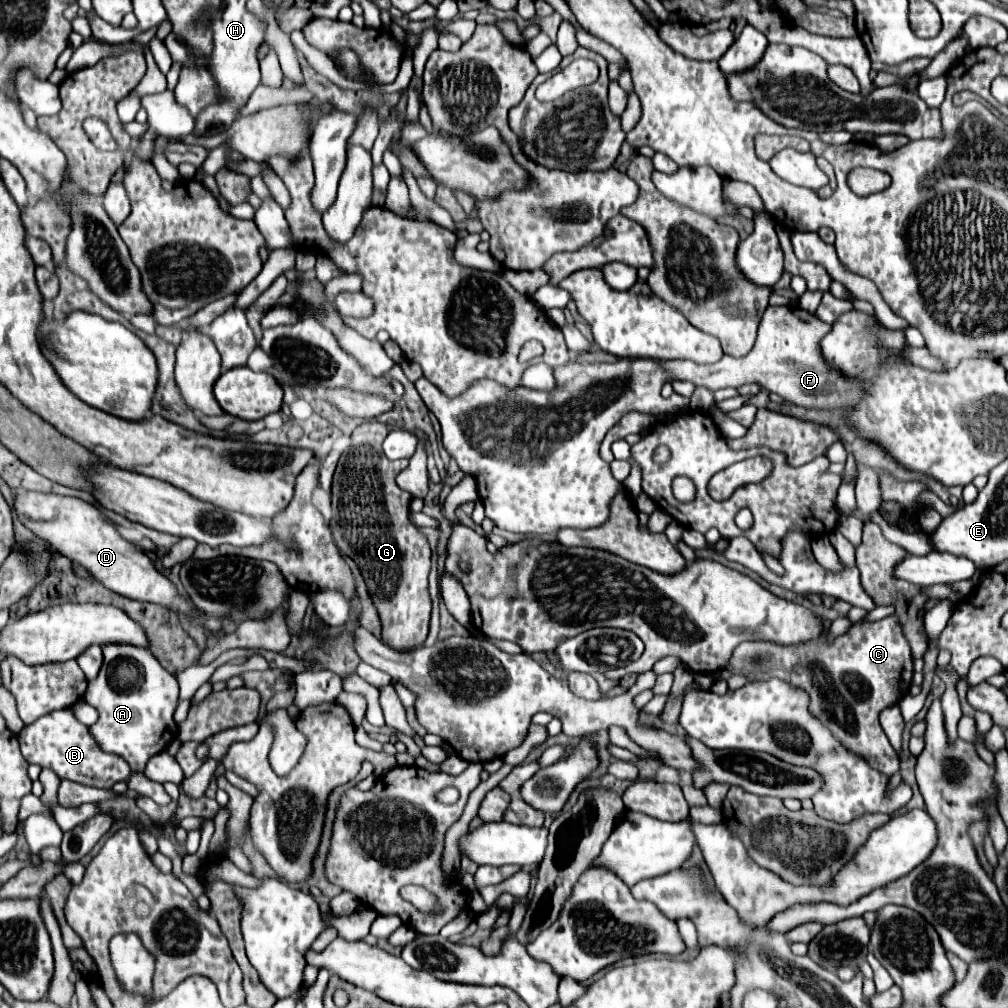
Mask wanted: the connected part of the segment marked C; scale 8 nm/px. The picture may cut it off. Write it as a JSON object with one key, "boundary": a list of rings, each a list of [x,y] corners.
{"boundary":[[[896,616],[856,624],[830,646],[820,644],[818,638],[796,646],[744,642],[734,650],[726,670],[742,674],[752,682],[782,678],[800,686],[812,698],[810,712],[816,714],[848,750],[864,756],[872,768],[886,776],[892,776],[900,768],[900,758],[878,722],[878,714],[886,706],[898,704],[912,684],[910,646]]]}

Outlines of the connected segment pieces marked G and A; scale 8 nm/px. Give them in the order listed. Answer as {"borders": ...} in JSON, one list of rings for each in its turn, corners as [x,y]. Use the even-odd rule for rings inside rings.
{"borders":[[[[370,442],[370,446],[366,448],[372,448],[368,450],[366,454],[354,454],[352,452],[344,452],[338,460],[338,466],[336,466],[336,472],[334,472],[334,482],[332,482],[332,534],[334,534],[334,540],[336,540],[336,546],[346,554],[350,556],[362,570],[362,576],[366,578],[366,584],[368,584],[368,590],[372,594],[372,600],[374,600],[374,606],[378,608],[378,614],[380,614],[380,620],[382,620],[382,642],[392,646],[392,648],[398,648],[398,650],[406,650],[406,648],[416,648],[420,644],[424,644],[426,636],[428,636],[428,624],[430,624],[430,594],[428,594],[428,574],[430,574],[430,558],[432,558],[432,550],[430,550],[430,544],[428,544],[428,538],[426,534],[420,532],[418,526],[412,524],[410,520],[410,500],[412,500],[412,494],[406,492],[406,490],[400,490],[394,482],[394,478],[404,470],[408,468],[408,460],[388,460],[384,456],[382,450],[376,450],[376,444],[378,442]]],[[[108,644],[104,650],[104,664],[100,674],[88,682],[88,690],[84,694],[84,700],[88,704],[92,704],[100,718],[94,726],[90,726],[92,738],[96,740],[96,744],[100,744],[100,750],[108,752],[108,754],[116,754],[120,758],[124,758],[134,772],[144,772],[144,764],[148,764],[148,760],[160,752],[164,752],[178,736],[178,726],[172,718],[176,706],[178,706],[178,684],[176,678],[162,668],[162,664],[152,656],[152,652],[144,650],[144,648],[136,648],[136,646],[128,646],[128,644]]]]}

